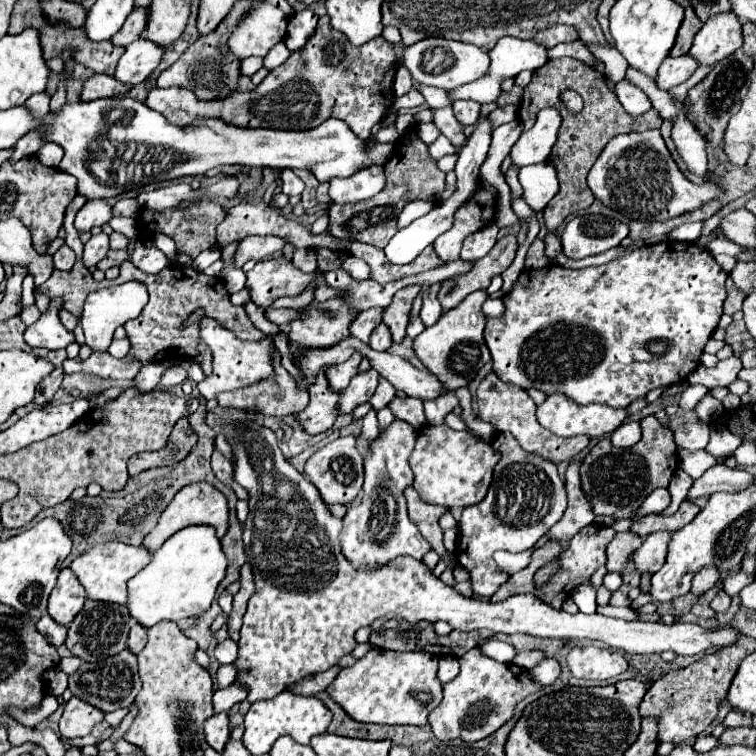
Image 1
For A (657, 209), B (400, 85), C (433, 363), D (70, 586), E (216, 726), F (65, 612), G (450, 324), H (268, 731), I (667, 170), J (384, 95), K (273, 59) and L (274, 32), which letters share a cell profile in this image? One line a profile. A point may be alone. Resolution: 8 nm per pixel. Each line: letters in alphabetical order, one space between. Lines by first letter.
A I
B
C G
D F
E
H
J
K
L

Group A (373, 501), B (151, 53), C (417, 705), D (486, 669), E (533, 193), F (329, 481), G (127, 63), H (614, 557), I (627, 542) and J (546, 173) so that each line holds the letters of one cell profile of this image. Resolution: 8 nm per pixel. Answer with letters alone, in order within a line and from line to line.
A
B G
C
D
E J
F
H I

